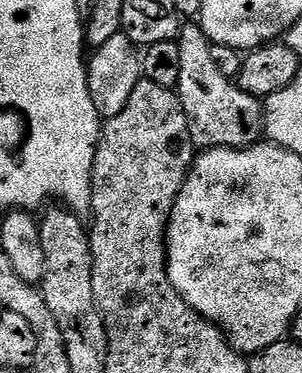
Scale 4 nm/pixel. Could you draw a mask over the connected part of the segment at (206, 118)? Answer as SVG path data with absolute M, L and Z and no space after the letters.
M185 22L175 42L178 45L181 67L178 85L174 90L179 95L182 109L188 118L193 144L197 148L207 149L209 147L253 147L255 143L261 142L265 138L263 102L243 91L239 82L222 77L221 71L214 66L212 43L200 28L199 22Z

